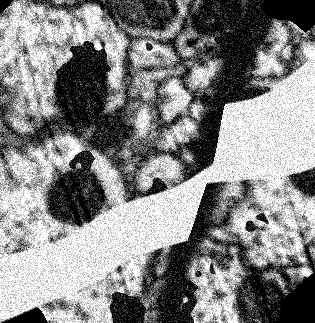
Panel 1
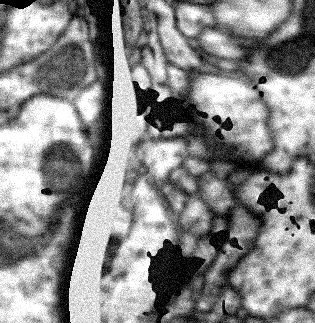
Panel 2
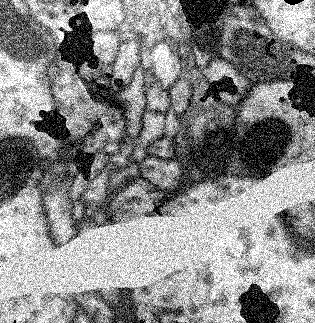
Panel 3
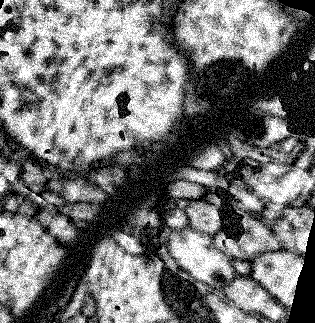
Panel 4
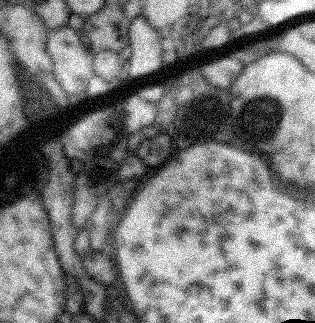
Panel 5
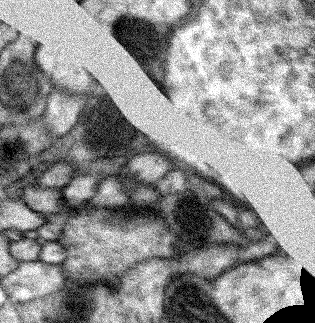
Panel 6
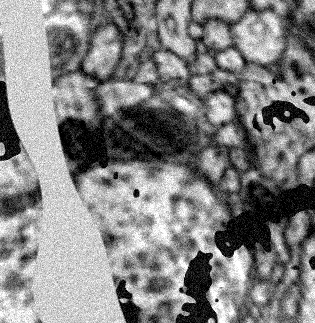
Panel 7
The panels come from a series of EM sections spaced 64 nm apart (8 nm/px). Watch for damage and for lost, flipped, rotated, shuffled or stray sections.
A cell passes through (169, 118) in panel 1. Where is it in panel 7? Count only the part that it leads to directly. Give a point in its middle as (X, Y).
(202, 86)

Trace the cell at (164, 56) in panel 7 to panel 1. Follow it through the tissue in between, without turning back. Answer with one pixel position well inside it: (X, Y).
(204, 73)

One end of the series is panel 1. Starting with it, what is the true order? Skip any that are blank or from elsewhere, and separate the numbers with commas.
1, 2, 3, 4, 5, 6, 7

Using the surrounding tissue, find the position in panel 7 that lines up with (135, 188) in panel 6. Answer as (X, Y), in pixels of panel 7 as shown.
(232, 153)

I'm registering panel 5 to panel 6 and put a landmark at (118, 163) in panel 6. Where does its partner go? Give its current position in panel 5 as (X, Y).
(169, 124)

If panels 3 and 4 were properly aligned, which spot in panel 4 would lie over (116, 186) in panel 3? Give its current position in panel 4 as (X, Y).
(91, 171)

